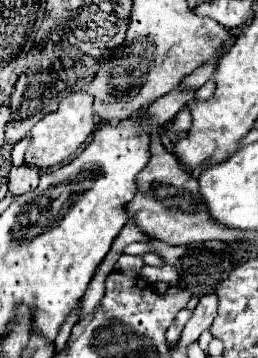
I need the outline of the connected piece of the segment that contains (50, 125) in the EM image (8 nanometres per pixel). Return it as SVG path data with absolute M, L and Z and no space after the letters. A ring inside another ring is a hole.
M74 92L60 102L58 112L46 114L30 132L30 146L24 154L24 162L28 166L36 166L40 170L64 164L66 158L78 152L78 148L86 142L86 138L94 132L94 112L92 112L92 96L86 92Z

